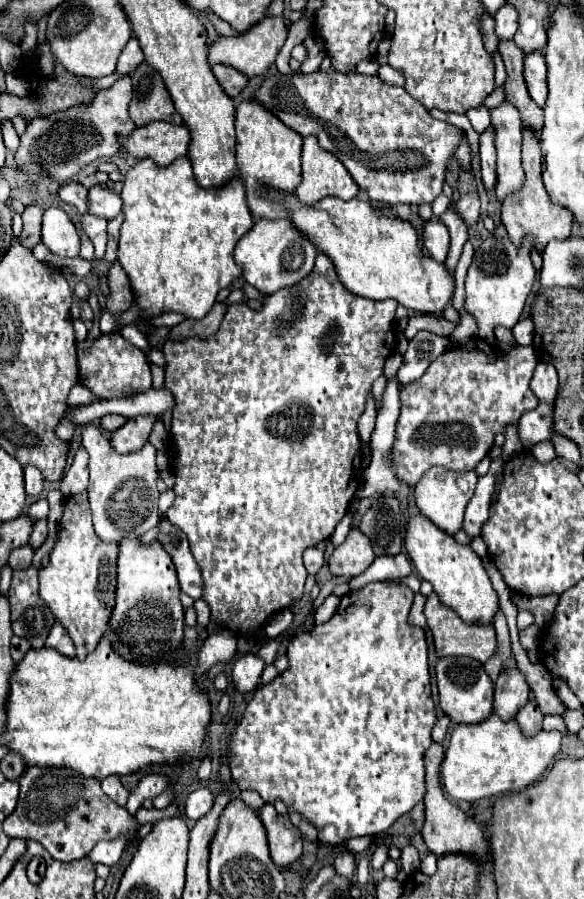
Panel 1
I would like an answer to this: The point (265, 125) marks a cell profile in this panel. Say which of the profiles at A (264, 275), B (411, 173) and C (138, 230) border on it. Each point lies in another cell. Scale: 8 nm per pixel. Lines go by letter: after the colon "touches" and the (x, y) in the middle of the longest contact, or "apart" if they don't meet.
A: touches (270, 219)
B: touches (276, 117)
C: touches (246, 199)

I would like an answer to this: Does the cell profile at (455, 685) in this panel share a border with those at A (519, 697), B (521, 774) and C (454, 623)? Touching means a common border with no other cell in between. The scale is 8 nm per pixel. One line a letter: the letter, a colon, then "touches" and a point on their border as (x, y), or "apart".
A: touches (492, 698)
B: touches (473, 723)
C: touches (463, 656)

